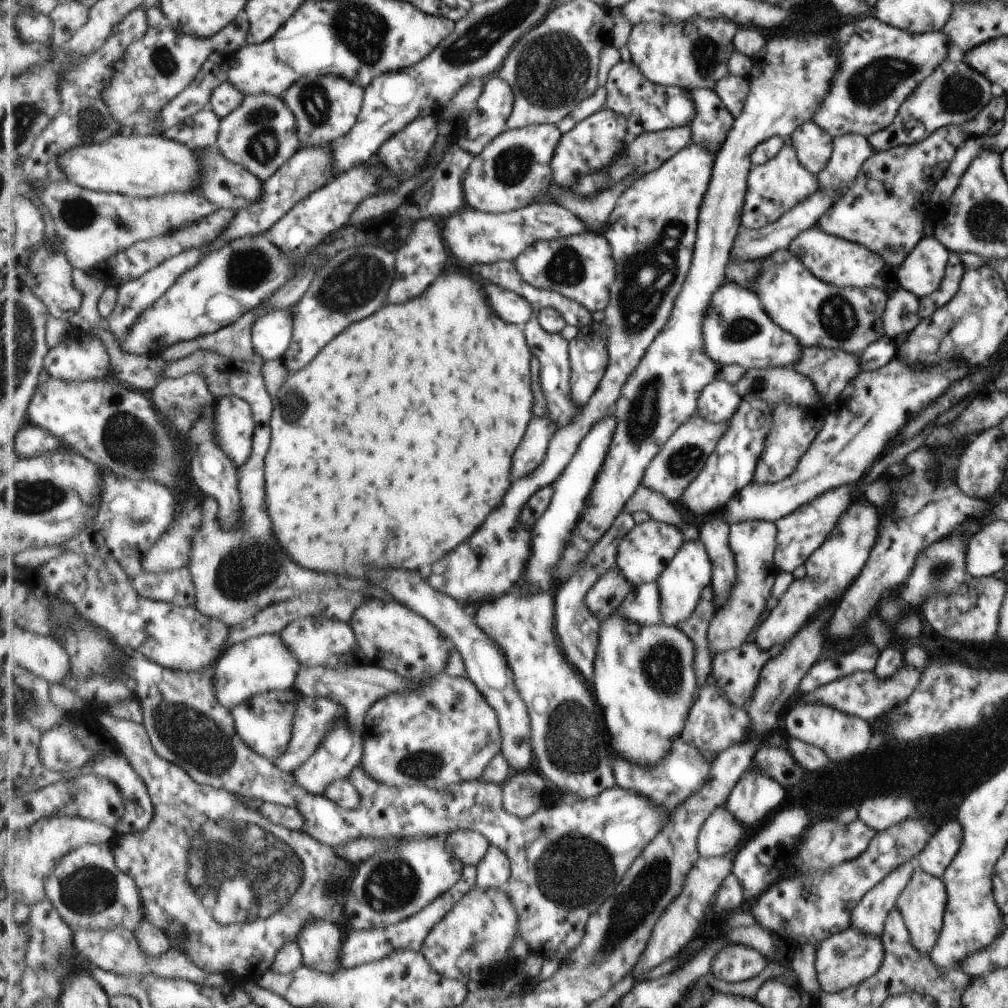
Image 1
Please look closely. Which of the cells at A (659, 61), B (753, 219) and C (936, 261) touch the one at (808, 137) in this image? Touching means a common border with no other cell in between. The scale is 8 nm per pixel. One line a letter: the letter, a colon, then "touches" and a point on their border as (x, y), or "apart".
A: apart
B: touches (798, 160)
C: apart

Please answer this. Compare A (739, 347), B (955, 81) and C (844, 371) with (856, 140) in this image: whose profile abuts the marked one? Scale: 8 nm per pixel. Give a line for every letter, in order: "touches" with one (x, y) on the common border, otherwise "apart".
A: apart
B: touches (869, 144)
C: apart

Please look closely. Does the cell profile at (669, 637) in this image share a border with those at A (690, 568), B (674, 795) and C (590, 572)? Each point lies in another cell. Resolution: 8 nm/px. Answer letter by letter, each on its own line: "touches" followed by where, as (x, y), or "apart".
A: touches (669, 625)
B: touches (652, 764)
C: touches (596, 654)

